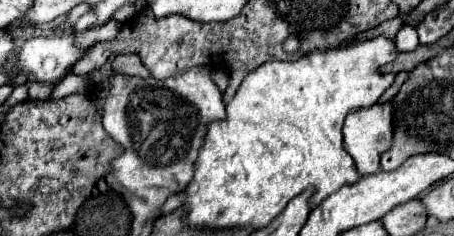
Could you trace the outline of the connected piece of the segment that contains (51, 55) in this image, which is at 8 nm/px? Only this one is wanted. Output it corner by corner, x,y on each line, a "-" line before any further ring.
77,33
29,39
17,53
27,81
57,83
65,75
67,67
71,67
83,55
83,51
87,51
77,47
75,39

